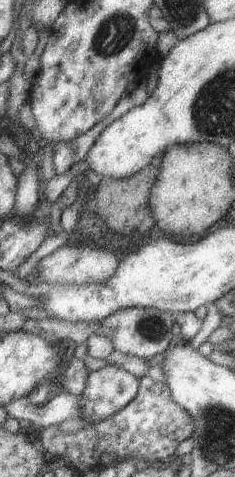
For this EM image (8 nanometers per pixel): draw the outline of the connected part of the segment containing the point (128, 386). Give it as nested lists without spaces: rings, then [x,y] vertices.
[[[116,365],[89,372],[84,390],[78,396],[80,418],[95,422],[112,416],[137,395],[138,380]]]

